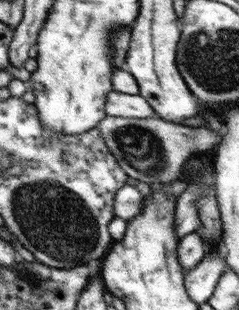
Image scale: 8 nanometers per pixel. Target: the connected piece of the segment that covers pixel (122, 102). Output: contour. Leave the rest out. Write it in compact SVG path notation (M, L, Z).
M114 90L106 96L105 111L107 116L120 118L146 119L156 116L155 110L141 94L124 94Z

